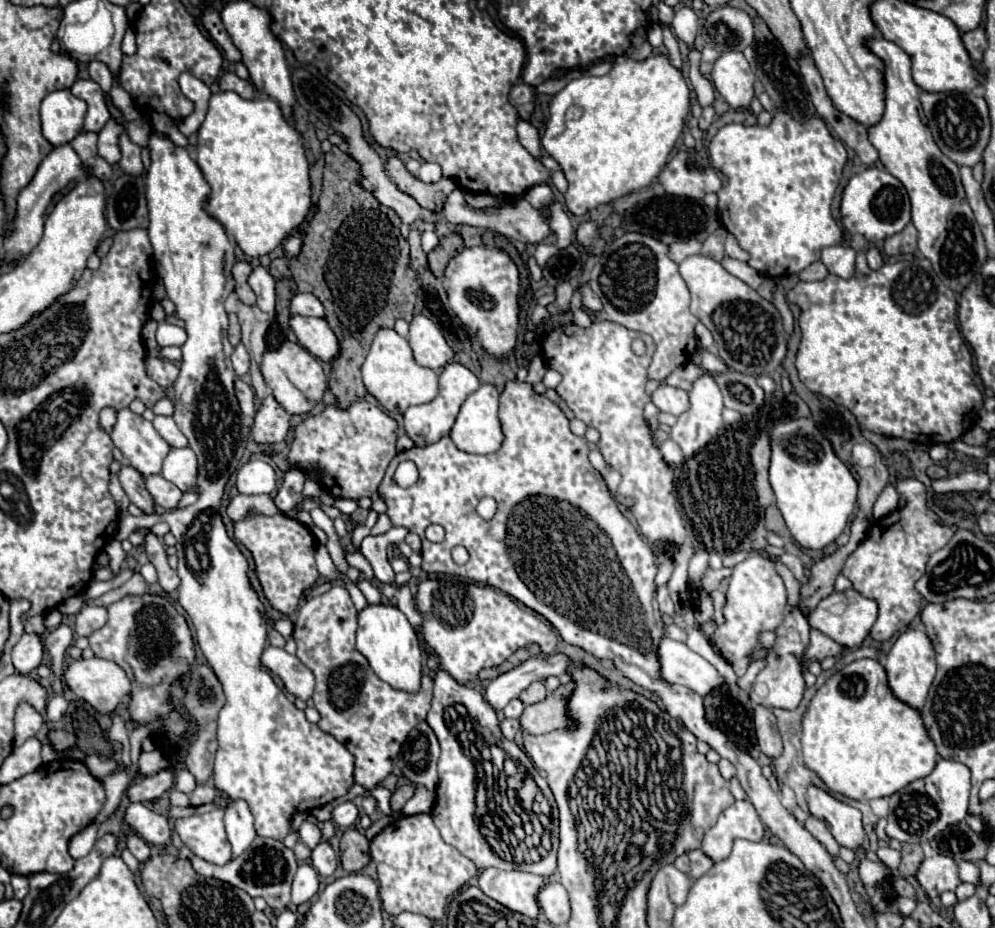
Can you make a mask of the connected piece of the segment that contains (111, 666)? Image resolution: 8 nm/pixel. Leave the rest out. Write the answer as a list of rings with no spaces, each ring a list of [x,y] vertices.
[[[75,659],[65,675],[65,685],[81,699],[89,701],[97,711],[111,713],[115,703],[129,695],[131,681],[117,663],[107,659]]]

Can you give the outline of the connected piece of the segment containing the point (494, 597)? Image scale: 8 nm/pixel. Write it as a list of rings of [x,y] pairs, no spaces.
[[[427,579],[419,583],[415,597],[423,615],[423,637],[441,659],[441,667],[457,681],[469,683],[487,667],[497,667],[517,649],[537,643],[543,655],[553,655],[557,645],[555,631],[541,616],[503,591],[461,579]]]

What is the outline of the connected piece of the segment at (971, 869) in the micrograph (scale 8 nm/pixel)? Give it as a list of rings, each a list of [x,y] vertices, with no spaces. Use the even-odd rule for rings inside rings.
[[[961,861],[959,863],[959,875],[961,875],[961,879],[963,881],[967,881],[967,883],[973,883],[973,885],[977,885],[979,887],[979,867],[977,867],[977,863],[969,863],[969,861]]]

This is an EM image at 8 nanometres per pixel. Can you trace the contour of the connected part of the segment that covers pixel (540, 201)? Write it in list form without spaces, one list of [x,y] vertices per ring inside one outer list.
[[[533,185],[523,197],[525,197],[535,209],[543,209],[547,203],[551,203],[551,201],[555,199],[549,185]]]

